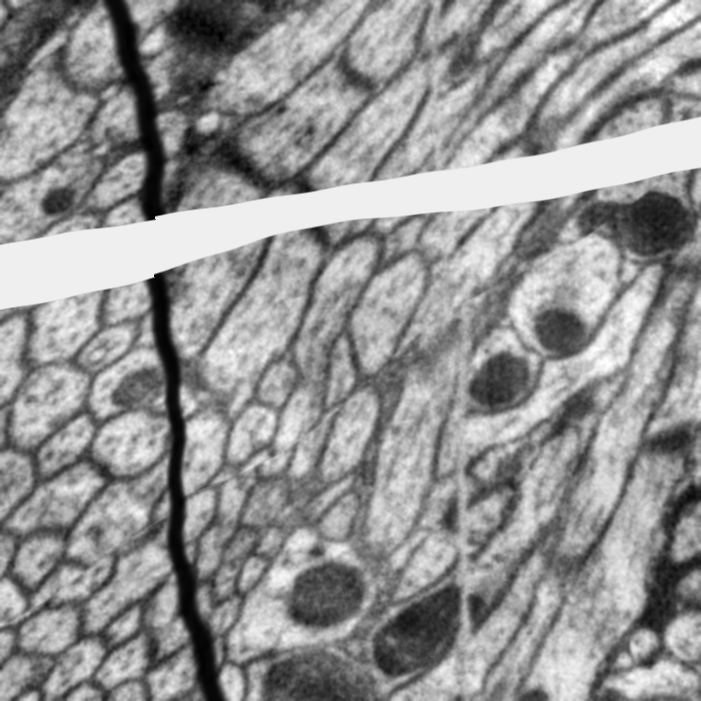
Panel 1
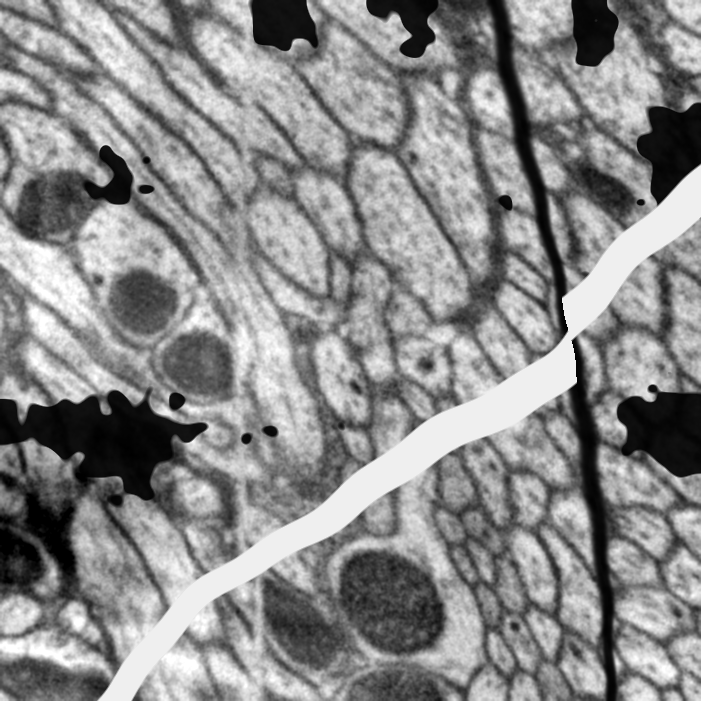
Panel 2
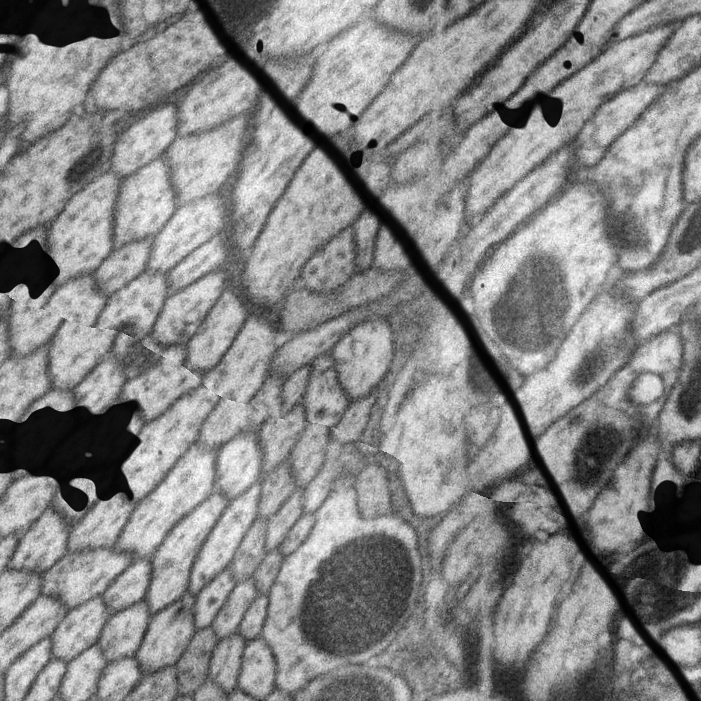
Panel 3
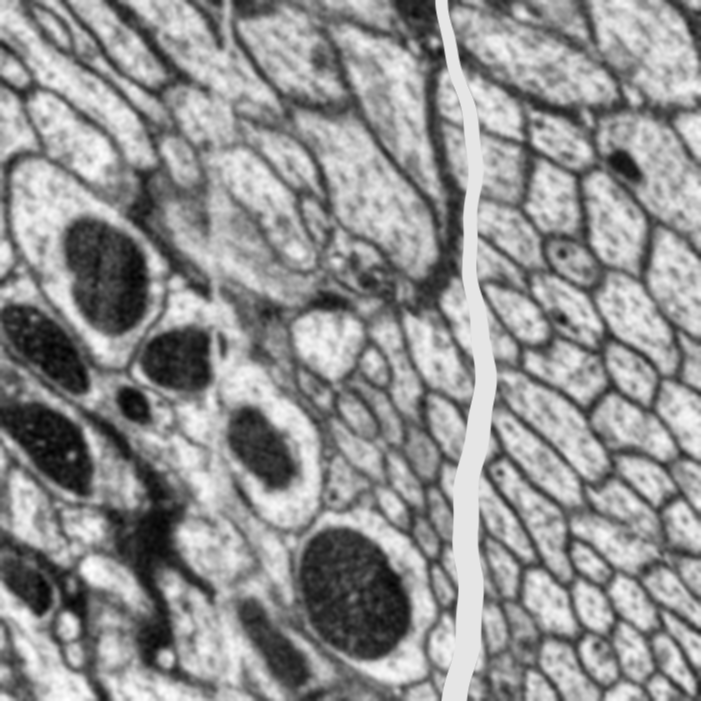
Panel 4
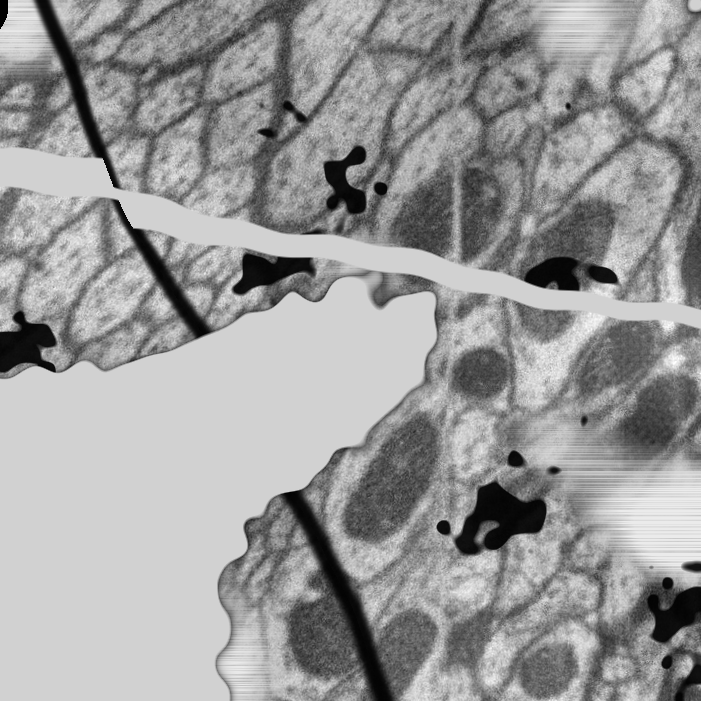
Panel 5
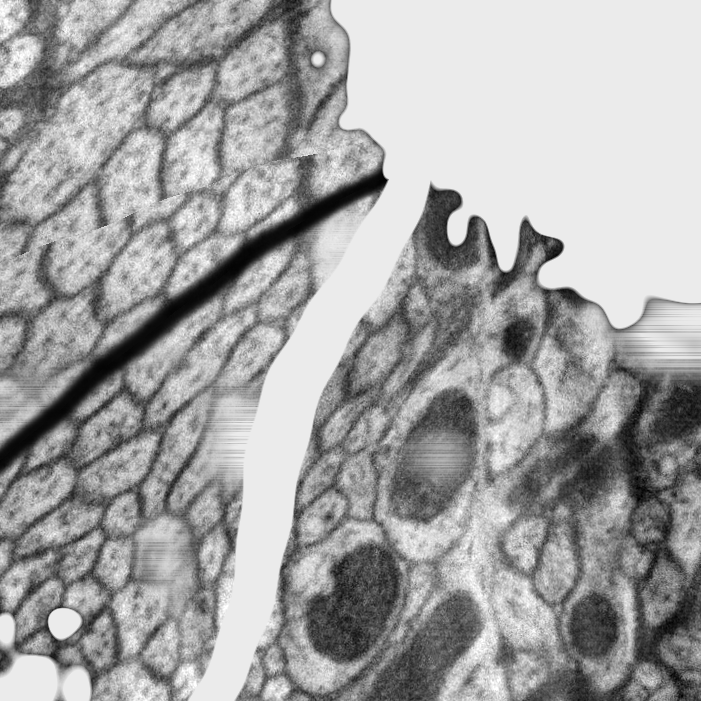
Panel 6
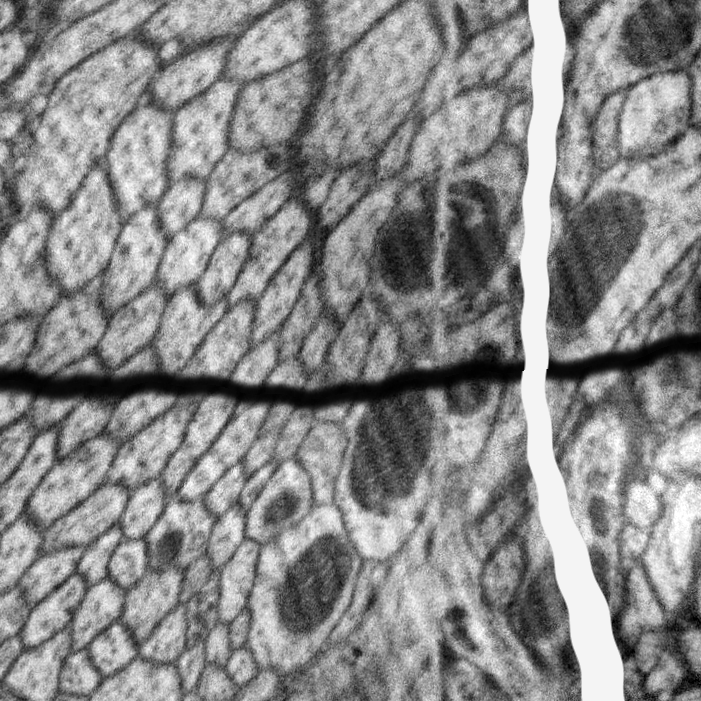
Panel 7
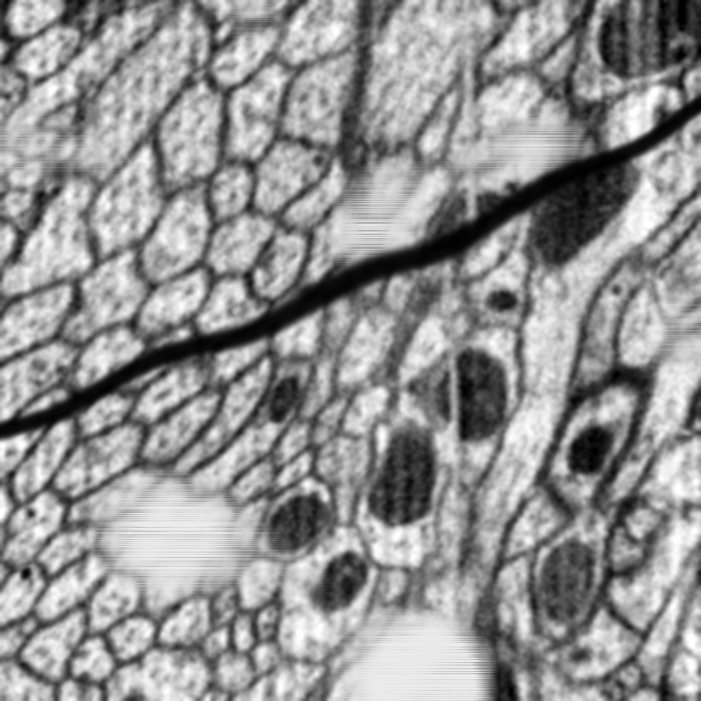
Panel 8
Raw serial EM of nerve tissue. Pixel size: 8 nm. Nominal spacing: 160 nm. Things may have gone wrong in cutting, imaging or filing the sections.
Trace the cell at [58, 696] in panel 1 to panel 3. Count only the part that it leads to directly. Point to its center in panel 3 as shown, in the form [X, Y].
[84, 625]

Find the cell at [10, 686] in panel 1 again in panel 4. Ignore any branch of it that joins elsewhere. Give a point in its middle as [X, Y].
[666, 588]

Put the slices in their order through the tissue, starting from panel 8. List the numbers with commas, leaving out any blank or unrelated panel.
8, 7, 6, 5, 4, 3, 2, 1

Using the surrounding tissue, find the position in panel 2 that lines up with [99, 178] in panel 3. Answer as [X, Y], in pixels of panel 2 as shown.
[568, 174]

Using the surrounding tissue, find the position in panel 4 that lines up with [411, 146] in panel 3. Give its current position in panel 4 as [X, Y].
[237, 132]

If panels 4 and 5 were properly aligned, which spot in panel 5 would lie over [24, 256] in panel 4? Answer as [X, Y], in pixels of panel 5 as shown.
[635, 260]

